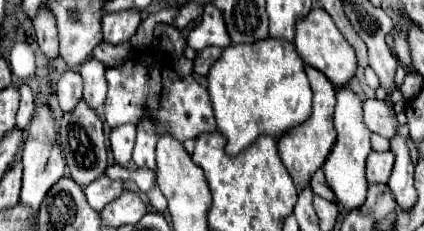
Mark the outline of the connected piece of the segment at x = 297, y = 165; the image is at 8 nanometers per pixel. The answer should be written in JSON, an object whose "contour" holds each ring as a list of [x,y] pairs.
{"contour":[[[306,66],[306,74],[310,78],[310,84],[312,84],[312,90],[314,90],[314,106],[312,106],[312,114],[306,122],[298,124],[296,128],[284,132],[280,138],[278,138],[278,152],[280,152],[280,158],[284,162],[284,166],[288,168],[298,192],[304,188],[304,184],[310,182],[312,174],[322,168],[324,164],[324,158],[328,156],[334,140],[336,140],[336,132],[334,132],[334,108],[336,108],[336,86],[324,78],[324,74],[312,66]]]}

